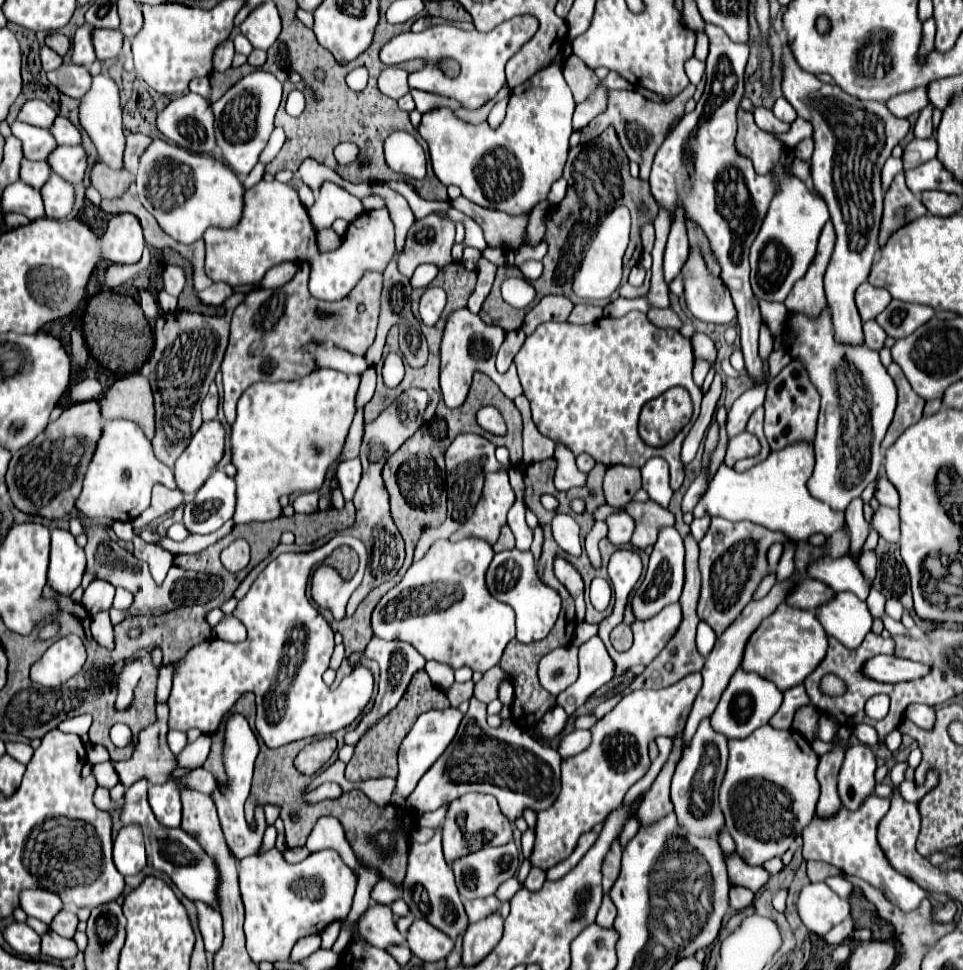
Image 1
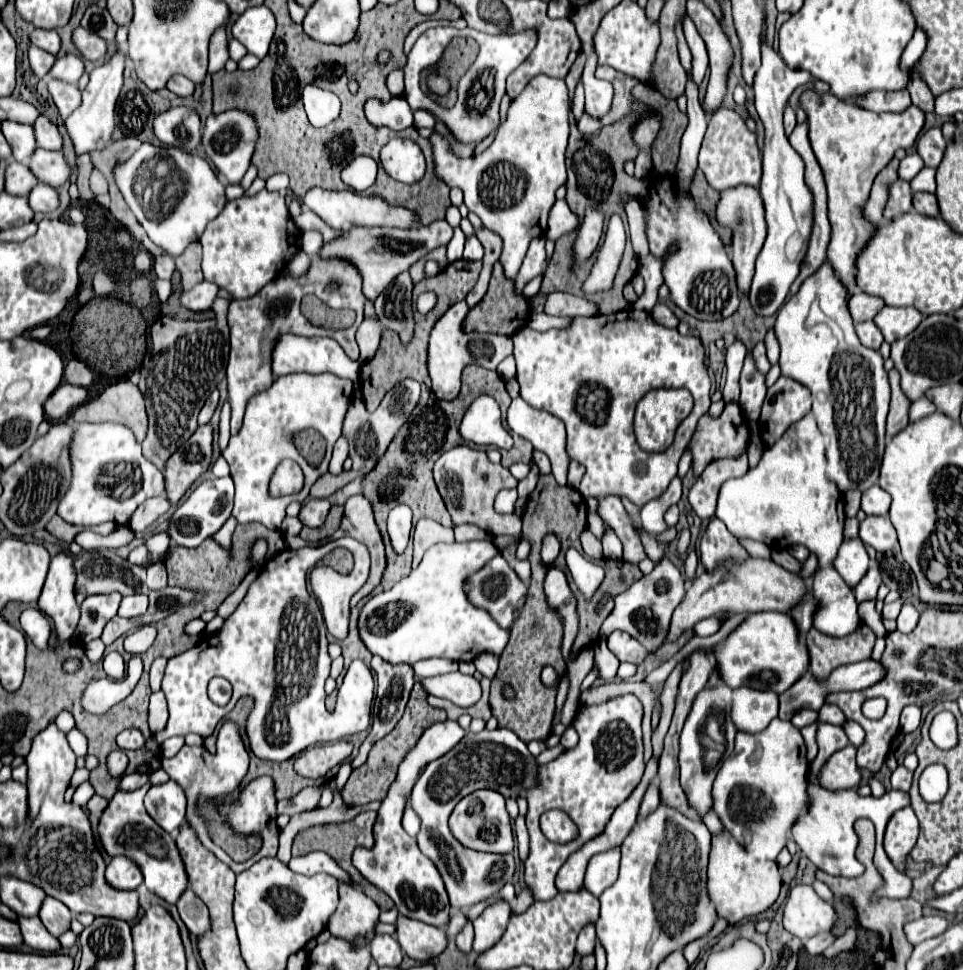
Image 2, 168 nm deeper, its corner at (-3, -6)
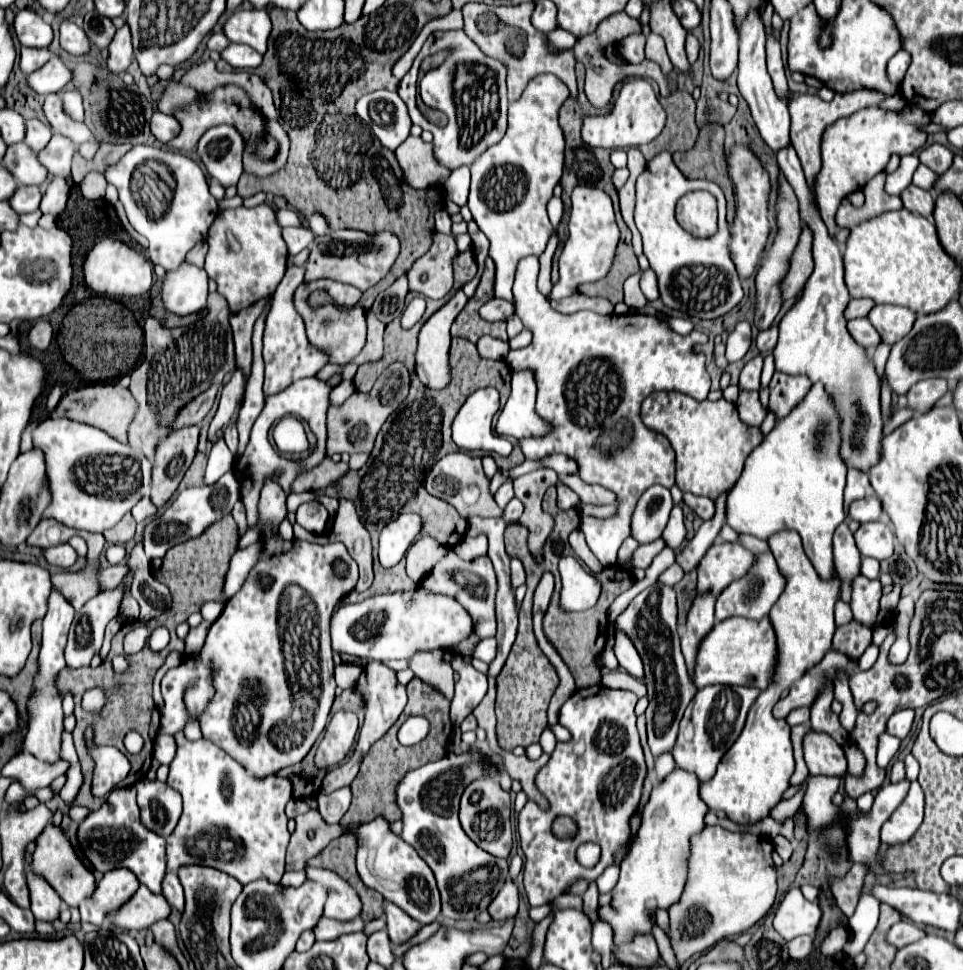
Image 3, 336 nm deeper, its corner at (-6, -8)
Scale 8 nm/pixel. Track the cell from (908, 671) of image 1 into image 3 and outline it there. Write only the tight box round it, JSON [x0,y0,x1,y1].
[772,649,858,719]

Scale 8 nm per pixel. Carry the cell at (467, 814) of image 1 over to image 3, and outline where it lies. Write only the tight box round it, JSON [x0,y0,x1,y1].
[460,777,512,857]

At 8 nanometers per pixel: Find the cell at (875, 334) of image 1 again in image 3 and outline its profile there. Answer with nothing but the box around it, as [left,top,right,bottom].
[846,317,880,349]

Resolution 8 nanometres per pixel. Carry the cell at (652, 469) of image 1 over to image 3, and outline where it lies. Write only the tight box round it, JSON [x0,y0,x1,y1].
[662,505,688,549]

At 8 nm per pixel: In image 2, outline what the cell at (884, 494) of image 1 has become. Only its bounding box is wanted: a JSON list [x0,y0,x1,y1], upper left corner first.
[861,485,891,515]

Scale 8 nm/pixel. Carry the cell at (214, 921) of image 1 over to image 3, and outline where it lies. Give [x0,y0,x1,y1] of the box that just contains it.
[162,873,184,911]

